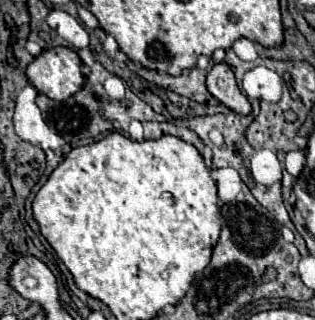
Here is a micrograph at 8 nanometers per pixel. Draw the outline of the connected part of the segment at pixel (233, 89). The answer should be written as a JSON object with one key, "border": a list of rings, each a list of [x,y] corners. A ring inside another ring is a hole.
{"border":[[[218,63],[210,69],[208,77],[206,77],[206,85],[208,91],[220,101],[224,103],[228,109],[240,113],[240,115],[248,115],[250,113],[250,101],[242,95],[232,69],[226,63]]]}

